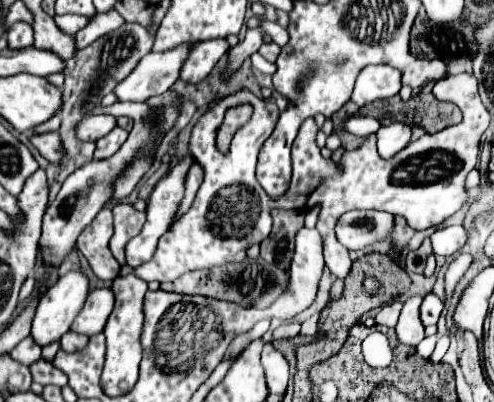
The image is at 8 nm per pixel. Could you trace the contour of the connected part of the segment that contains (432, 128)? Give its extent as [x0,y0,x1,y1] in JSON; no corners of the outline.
[359,82,461,134]

